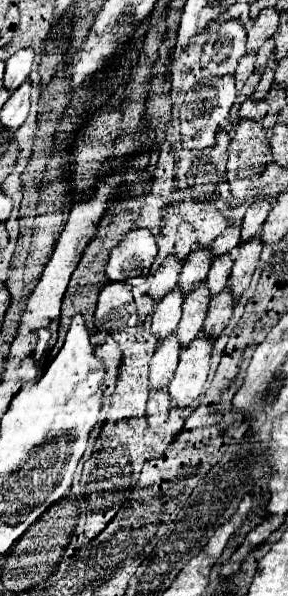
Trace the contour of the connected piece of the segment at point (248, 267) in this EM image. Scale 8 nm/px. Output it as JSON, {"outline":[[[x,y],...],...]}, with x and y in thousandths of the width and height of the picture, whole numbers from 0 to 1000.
{"outline":[[[878,396],[872,403],[830,409],[823,416],[823,433],[809,443],[809,456],[795,466],[795,480],[809,487],[809,497],[837,497],[851,490],[851,483],[872,473],[872,463],[899,443],[899,426],[906,426],[906,396]]]}

